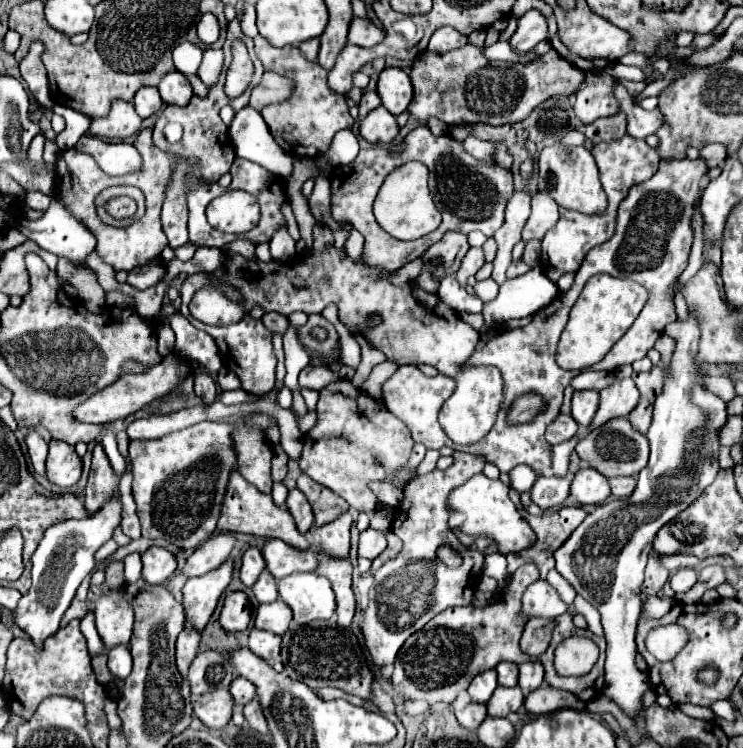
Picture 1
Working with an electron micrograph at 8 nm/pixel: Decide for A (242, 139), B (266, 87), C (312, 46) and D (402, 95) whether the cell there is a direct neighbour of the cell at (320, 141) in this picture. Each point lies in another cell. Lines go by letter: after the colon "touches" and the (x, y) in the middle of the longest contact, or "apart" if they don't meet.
A: touches (273, 137)
B: touches (290, 92)
C: touches (305, 56)
D: apart

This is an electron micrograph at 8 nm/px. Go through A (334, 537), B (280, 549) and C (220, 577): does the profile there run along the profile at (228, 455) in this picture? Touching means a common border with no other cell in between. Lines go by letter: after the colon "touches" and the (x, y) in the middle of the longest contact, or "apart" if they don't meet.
A: apart
B: apart
C: apart

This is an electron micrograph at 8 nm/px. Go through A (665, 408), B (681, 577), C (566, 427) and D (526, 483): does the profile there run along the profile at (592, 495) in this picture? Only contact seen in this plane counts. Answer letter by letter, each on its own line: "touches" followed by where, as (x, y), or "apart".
A: touches (602, 502)
B: apart
C: apart
D: apart

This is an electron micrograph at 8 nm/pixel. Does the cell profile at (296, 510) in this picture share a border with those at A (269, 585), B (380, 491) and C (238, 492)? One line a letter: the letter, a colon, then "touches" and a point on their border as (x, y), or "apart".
A: apart
B: apart
C: touches (293, 520)

